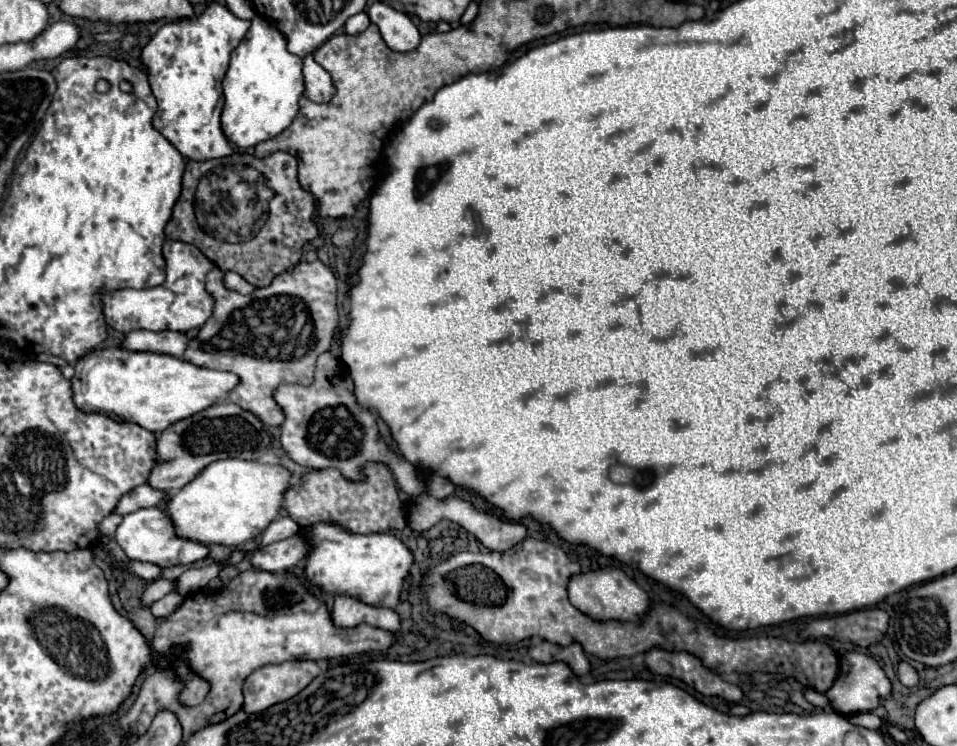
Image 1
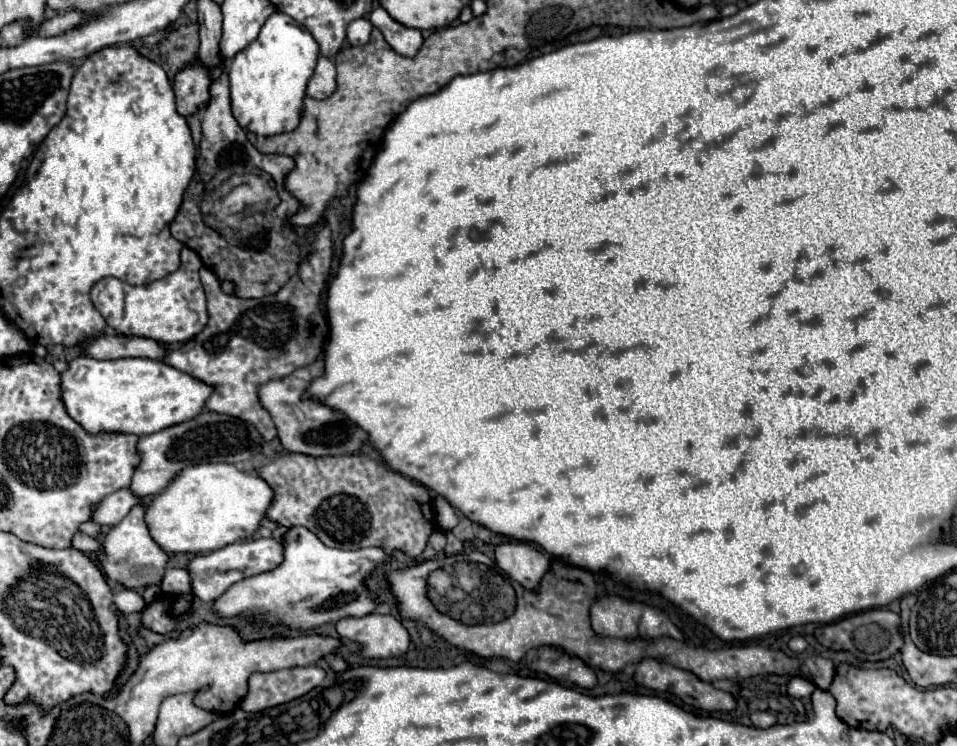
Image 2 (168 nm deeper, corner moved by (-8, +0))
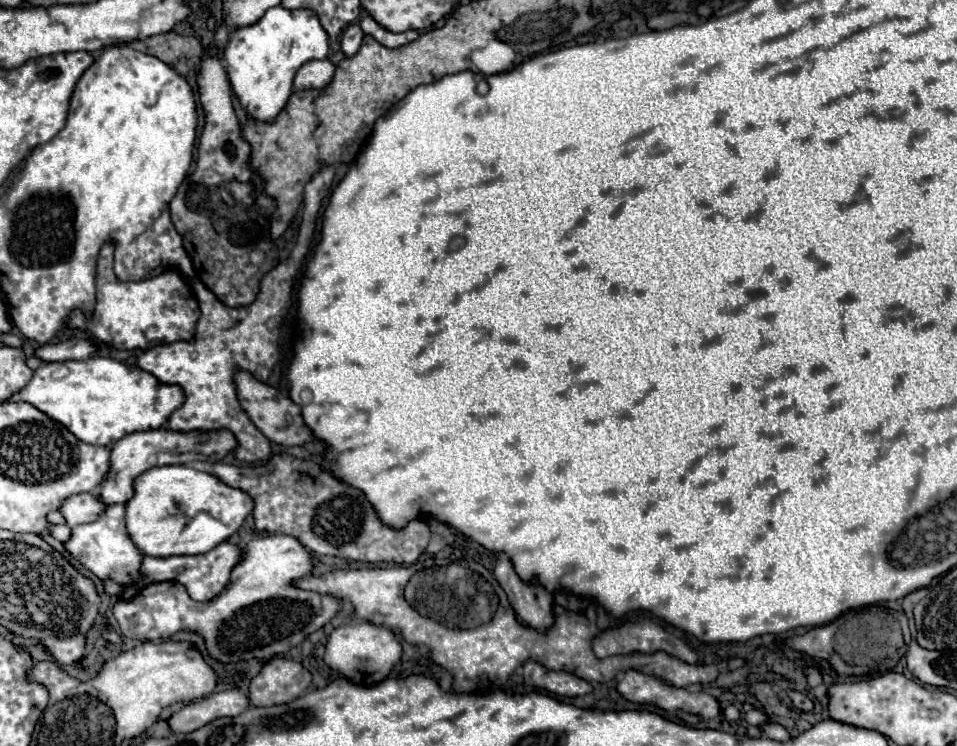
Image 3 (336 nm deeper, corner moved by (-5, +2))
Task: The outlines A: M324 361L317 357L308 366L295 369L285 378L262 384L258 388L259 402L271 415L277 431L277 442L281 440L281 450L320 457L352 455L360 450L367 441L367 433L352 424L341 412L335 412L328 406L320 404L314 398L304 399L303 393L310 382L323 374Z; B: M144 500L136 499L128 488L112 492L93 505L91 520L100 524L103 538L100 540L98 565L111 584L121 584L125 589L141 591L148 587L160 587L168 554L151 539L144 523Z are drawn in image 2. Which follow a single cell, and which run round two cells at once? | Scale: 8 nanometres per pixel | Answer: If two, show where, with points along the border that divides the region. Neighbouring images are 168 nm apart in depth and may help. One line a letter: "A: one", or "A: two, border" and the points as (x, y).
A: one
B: two, border (142, 504), (137, 503), (117, 523), (106, 528)

